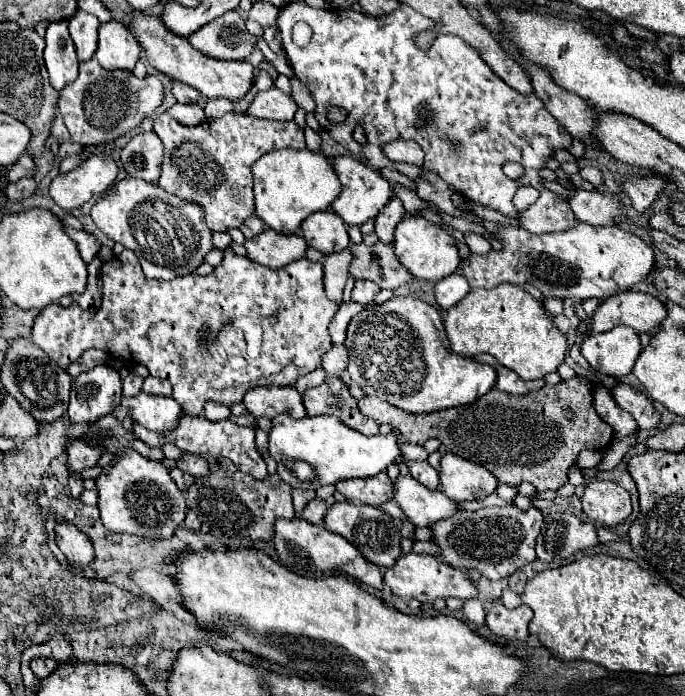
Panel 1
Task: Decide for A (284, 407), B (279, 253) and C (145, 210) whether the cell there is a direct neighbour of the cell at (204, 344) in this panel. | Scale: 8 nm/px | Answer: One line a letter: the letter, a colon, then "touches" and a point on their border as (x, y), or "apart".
A: touches (265, 386)
B: touches (272, 267)
C: touches (154, 277)

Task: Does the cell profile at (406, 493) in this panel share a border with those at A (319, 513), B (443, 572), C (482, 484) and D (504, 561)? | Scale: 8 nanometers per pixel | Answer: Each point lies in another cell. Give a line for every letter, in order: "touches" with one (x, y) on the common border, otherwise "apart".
A: apart
B: apart
C: touches (447, 495)
D: touches (446, 518)

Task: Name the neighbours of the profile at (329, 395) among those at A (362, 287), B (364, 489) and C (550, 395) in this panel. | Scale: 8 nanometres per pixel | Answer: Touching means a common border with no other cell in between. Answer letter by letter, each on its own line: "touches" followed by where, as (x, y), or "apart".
A: apart
B: apart
C: touches (364, 414)

